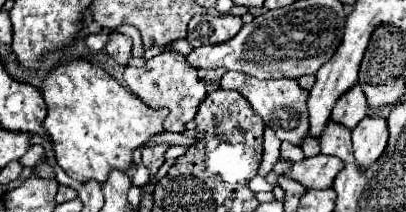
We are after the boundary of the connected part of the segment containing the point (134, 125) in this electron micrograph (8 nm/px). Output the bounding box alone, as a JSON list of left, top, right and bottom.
[43,61,169,185]

